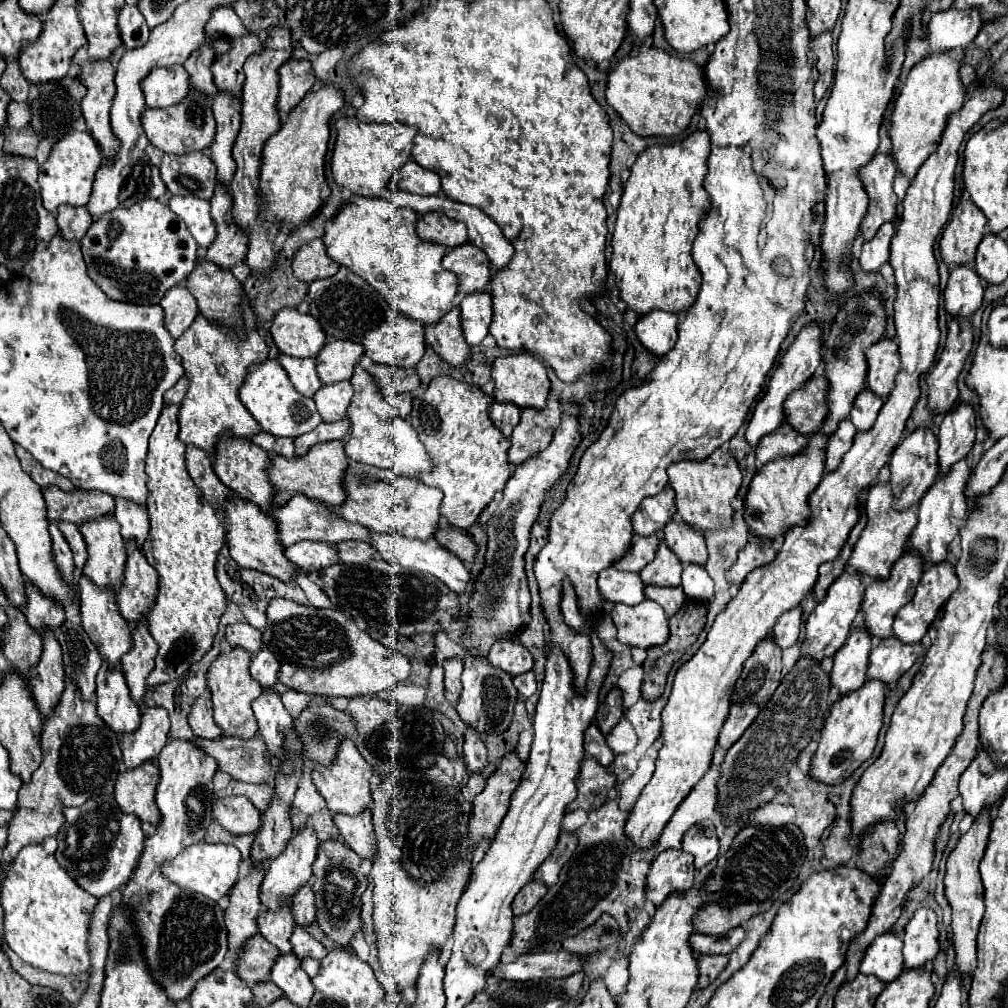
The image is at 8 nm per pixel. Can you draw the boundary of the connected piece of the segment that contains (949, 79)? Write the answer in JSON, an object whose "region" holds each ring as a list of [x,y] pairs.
{"region":[[[929,54],[921,62],[917,62],[895,102],[895,112],[891,118],[889,136],[893,140],[893,156],[897,168],[907,176],[913,178],[919,166],[933,154],[941,134],[945,132],[947,120],[951,114],[961,110],[965,102],[965,86],[961,82],[961,66],[963,62],[953,54]]]}

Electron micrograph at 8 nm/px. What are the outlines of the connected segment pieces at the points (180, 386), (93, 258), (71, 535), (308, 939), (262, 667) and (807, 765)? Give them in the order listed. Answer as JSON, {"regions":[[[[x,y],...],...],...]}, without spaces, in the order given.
{"regions":[[[[183,376],[167,394],[165,394],[165,404],[181,404],[185,394],[187,394],[187,388],[189,388],[189,378]]],[[[155,198],[139,200],[129,208],[117,208],[97,220],[97,224],[93,222],[81,242],[81,252],[89,278],[109,298],[145,306],[159,304],[165,292],[185,284],[197,266],[197,242],[191,238],[185,222]]],[[[69,522],[59,524],[59,530],[63,532],[65,540],[67,540],[69,546],[71,546],[73,560],[75,560],[75,572],[81,572],[83,566],[85,566],[85,562],[87,562],[87,546],[85,546],[83,534],[79,532],[77,526],[73,526],[73,524],[69,524]]],[[[295,928],[293,936],[291,936],[291,944],[293,944],[293,952],[297,954],[297,958],[317,958],[323,960],[327,956],[327,948],[317,942],[307,930],[303,928]]],[[[263,648],[261,652],[257,652],[253,656],[251,662],[251,676],[263,686],[263,688],[271,688],[277,682],[277,670],[279,670],[279,662],[277,658]]],[[[813,740],[813,742],[801,752],[801,756],[799,756],[799,760],[797,760],[797,766],[801,768],[803,774],[809,774],[809,770],[811,770],[811,758],[813,758],[815,750],[817,750],[817,742]]]]}

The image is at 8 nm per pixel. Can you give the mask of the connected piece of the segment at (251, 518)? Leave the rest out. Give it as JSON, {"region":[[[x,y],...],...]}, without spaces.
{"region":[[[233,496],[233,502],[229,500],[227,504],[229,506],[225,506],[225,524],[227,524],[227,544],[229,544],[231,558],[241,568],[259,570],[259,572],[275,576],[283,582],[293,582],[301,574],[301,568],[293,566],[285,558],[285,548],[281,546],[281,538],[277,534],[275,518],[267,516],[253,502],[241,500],[239,496]]]}

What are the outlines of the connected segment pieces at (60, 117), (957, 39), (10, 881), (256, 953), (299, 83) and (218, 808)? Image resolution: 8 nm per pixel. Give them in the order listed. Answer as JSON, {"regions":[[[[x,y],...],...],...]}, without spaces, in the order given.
{"regions":[[[[65,76],[61,82],[45,82],[37,84],[37,98],[29,100],[31,108],[31,120],[29,126],[39,136],[53,136],[53,144],[59,136],[65,136],[71,132],[71,122],[81,118],[81,98],[85,96],[87,88],[79,80],[79,76]]],[[[943,10],[933,14],[927,24],[929,52],[945,52],[965,48],[981,30],[981,14],[977,10]]],[[[41,844],[25,846],[1,884],[7,946],[27,964],[53,974],[89,974],[89,926],[97,898],[87,894]]],[[[255,934],[247,942],[247,950],[235,962],[237,974],[249,986],[253,986],[257,982],[267,982],[269,980],[269,970],[273,968],[273,962],[279,956],[281,956],[281,952],[277,948],[273,948],[273,944],[265,942],[265,938],[261,938],[261,934]]],[[[287,60],[279,70],[279,98],[277,106],[289,114],[315,84],[315,74],[309,60]]],[[[229,796],[213,804],[213,816],[217,822],[233,834],[255,834],[261,830],[263,812],[247,802],[245,796]]]]}

